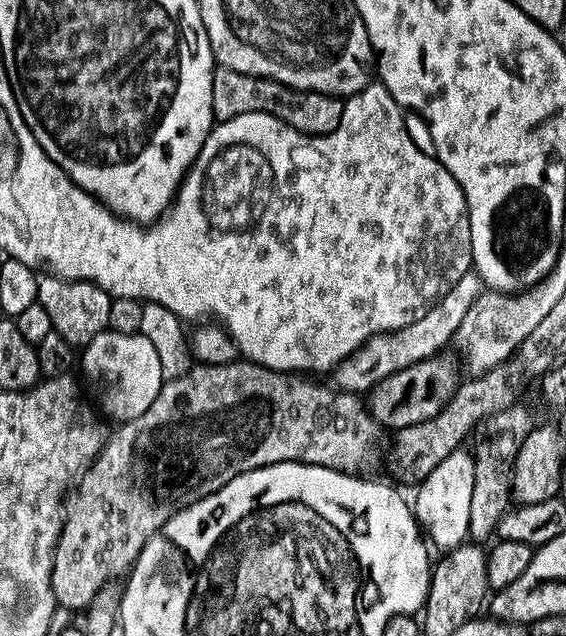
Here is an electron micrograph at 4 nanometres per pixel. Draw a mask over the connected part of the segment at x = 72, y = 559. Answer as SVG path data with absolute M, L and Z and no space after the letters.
M236 360L225 364L202 364L192 365L183 376L176 379L164 381L161 392L157 392L157 400L141 412L132 422L122 423L119 430L110 435L103 450L95 458L95 461L83 471L78 479L77 485L68 493L65 499L65 517L63 519L63 530L59 533L59 539L55 545L53 556L53 572L51 583L55 593L56 603L60 607L68 606L71 610L83 612L91 605L94 597L108 584L114 583L114 578L122 579L130 574L131 567L135 565L137 556L141 556L141 548L154 536L159 529L168 522L179 510L184 510L189 504L225 488L233 476L241 476L241 472L249 472L257 468L265 468L269 464L281 464L282 462L304 462L314 466L324 466L339 470L343 474L354 474L356 476L371 476L375 470L375 461L385 454L385 430L368 410L368 403L358 393L341 390L334 385L322 386L319 382L310 382L310 377L300 376L295 372L284 372L282 370L270 370L264 366L258 366L256 362Z

